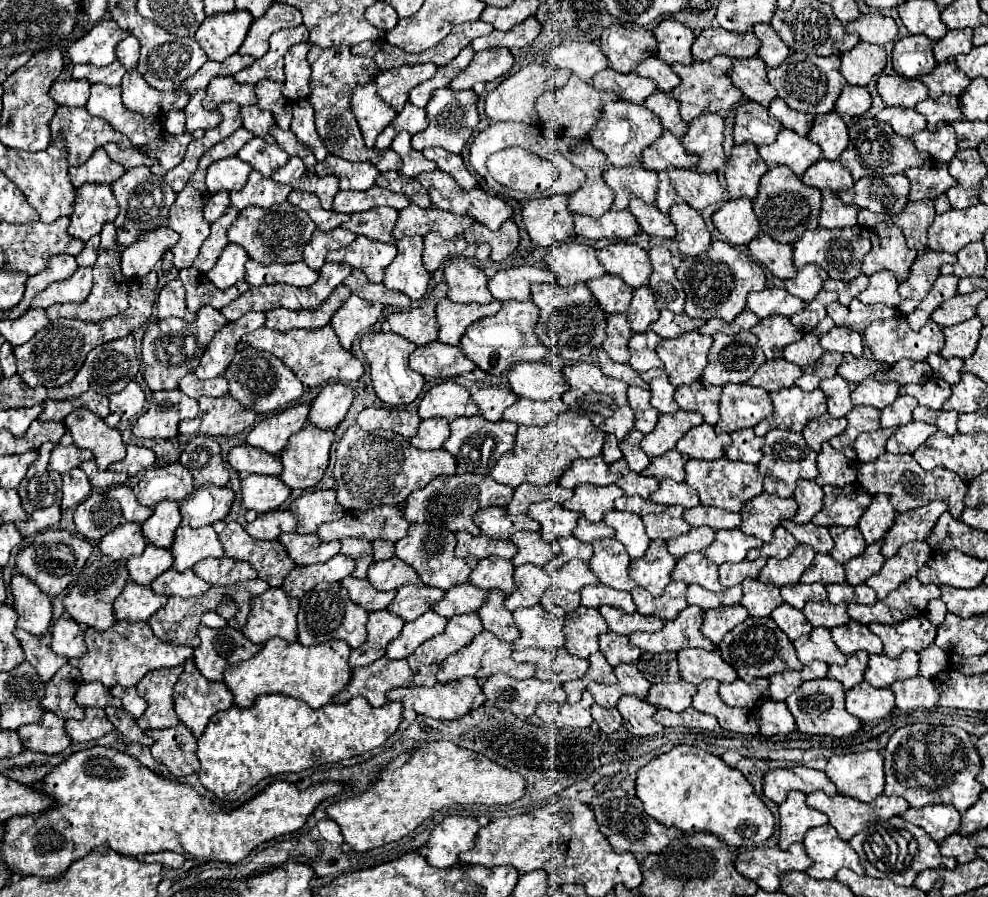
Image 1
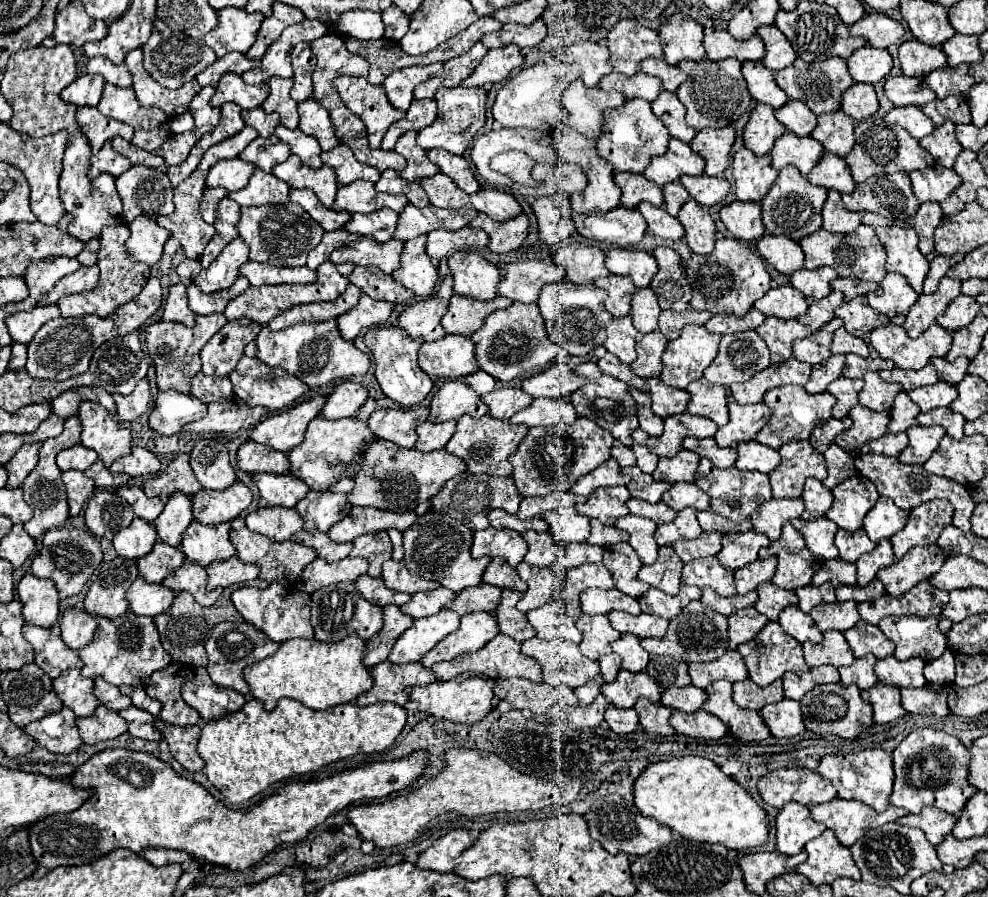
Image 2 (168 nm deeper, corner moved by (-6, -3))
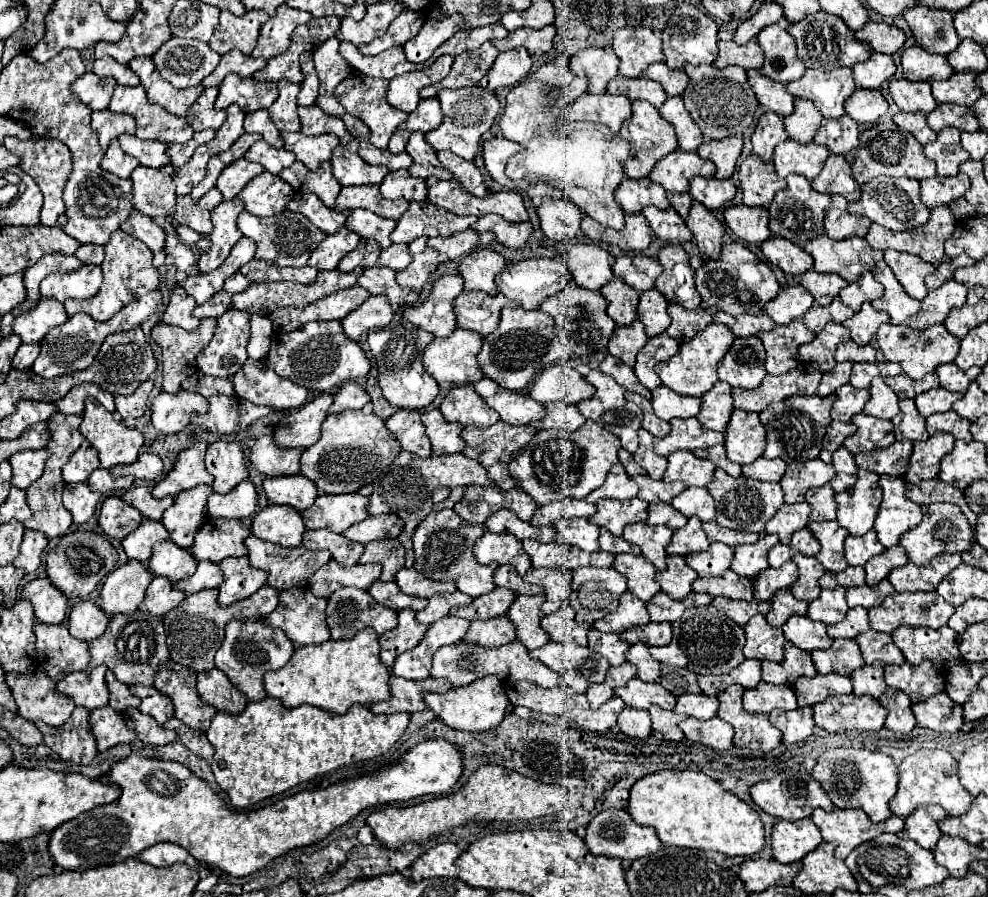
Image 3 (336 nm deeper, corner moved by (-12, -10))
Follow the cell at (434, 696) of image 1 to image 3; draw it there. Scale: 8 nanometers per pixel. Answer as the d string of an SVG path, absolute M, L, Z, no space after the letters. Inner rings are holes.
M488 675L484 679L476 679L470 685L454 687L446 693L426 693L424 703L436 713L438 719L442 719L452 729L490 731L504 719L504 713L508 707L508 697L506 697L500 681L492 675Z

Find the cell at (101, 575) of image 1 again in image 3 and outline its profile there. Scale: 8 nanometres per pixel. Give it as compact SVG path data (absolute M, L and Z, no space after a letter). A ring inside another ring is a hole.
M128 561L106 577L98 599L100 609L110 617L118 613L132 615L144 599L150 581L152 573L146 569L144 563Z

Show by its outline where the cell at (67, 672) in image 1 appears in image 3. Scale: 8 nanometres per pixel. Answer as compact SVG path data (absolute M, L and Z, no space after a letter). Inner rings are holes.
M104 667L68 673L62 681L56 683L56 689L62 695L70 697L78 707L92 711L108 705L108 687L104 673L106 673Z

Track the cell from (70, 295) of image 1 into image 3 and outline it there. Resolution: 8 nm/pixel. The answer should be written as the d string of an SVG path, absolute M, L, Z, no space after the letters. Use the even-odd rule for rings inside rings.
M84 265L72 273L52 273L40 285L40 297L44 299L90 299L102 285L102 269L98 265Z

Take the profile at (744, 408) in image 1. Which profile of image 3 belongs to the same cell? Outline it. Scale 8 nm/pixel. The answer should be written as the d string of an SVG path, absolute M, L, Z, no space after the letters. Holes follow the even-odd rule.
M734 409L726 429L726 455L730 461L746 465L758 459L766 445L766 429L756 413Z

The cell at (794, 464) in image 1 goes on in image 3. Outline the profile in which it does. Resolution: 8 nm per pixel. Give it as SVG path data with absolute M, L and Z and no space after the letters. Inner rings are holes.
M810 459L810 461L798 461L788 463L784 477L780 479L780 485L784 489L784 501L786 503L802 503L804 493L810 487L822 487L834 477L834 467L830 463L824 463L822 459Z

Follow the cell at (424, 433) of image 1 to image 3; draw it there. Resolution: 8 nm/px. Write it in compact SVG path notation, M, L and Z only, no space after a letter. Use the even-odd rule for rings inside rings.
M426 409L420 413L426 435L432 443L432 455L452 455L464 449L464 439L460 437L462 425L448 423L438 409Z

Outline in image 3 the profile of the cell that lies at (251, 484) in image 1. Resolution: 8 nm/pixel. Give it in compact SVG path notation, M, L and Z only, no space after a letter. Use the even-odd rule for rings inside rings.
M292 475L292 477L266 477L264 479L264 493L270 503L276 505L290 505L302 513L308 509L314 499L318 497L316 485L308 481L304 475Z

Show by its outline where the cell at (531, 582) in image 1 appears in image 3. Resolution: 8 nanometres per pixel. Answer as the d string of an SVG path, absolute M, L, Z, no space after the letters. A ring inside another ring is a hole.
M530 569L524 575L526 583L534 583L544 587L546 591L546 603L542 605L542 613L554 613L562 603L568 601L568 595L572 593L572 573L566 569Z

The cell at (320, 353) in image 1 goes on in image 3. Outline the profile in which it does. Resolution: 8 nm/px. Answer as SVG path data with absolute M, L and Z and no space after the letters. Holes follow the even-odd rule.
M312 321L292 333L280 333L270 345L266 365L276 375L288 377L310 391L332 391L346 381L366 377L372 369L358 343L346 337L340 321Z

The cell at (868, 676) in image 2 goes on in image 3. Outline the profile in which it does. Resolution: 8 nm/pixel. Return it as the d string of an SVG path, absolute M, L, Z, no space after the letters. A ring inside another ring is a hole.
M872 663L856 669L850 675L854 685L854 695L872 695L874 699L878 699L886 691L882 671L884 671L884 663Z

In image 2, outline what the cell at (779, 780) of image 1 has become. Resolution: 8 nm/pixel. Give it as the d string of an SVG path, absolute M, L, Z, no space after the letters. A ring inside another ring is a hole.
M808 768L772 770L758 780L756 788L762 800L778 810L792 800L812 806L830 802L836 796L834 786L818 772L812 772Z

